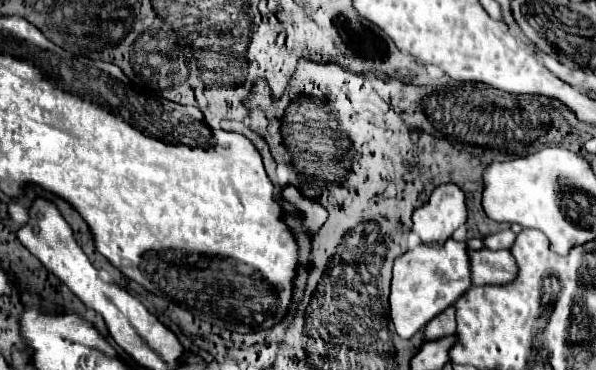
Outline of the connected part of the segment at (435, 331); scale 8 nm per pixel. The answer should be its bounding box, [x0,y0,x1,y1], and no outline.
[424,306,456,342]

